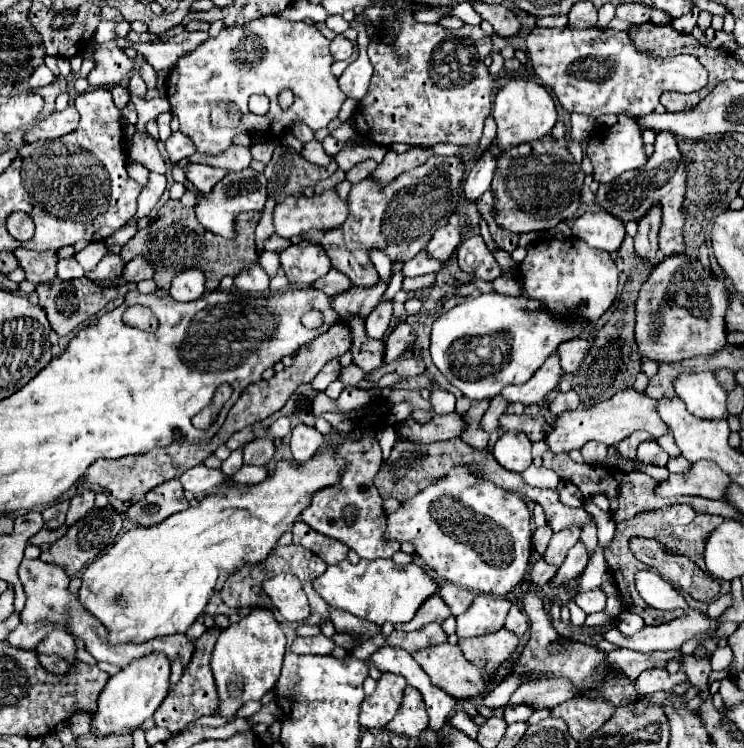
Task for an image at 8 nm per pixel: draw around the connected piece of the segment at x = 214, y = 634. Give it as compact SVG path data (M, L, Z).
M214 626L214 628L210 628L208 632L204 632L194 642L194 646L196 646L194 654L192 654L188 666L184 668L182 678L178 680L178 684L168 694L168 700L164 700L164 704L160 704L160 708L154 712L156 726L166 728L170 732L182 732L190 722L194 722L200 716L206 716L206 714L212 714L212 712L218 710L220 698L218 698L218 692L216 692L216 682L214 682L212 670L210 670L210 656L212 656L214 644L218 640L218 634L220 634L220 630Z

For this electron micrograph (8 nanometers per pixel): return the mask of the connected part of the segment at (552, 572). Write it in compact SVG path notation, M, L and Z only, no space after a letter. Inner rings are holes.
M540 558L540 560L534 564L534 568L532 568L532 582L538 584L538 586L542 586L542 584L550 582L550 580L556 576L556 572L558 572L558 566L548 564L544 558Z

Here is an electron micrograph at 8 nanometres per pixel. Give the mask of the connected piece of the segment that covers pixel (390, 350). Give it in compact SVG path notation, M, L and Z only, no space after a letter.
M400 322L392 334L386 338L386 348L384 348L384 364L396 360L406 348L412 346L414 342L414 330L406 324L406 322Z

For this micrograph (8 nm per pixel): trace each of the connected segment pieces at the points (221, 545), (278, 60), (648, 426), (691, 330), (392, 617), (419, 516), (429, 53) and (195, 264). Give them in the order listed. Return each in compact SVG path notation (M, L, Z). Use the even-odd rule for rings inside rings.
M334 446L318 450L302 464L282 458L274 464L264 482L252 486L228 486L222 492L208 494L198 506L176 512L156 526L136 526L128 530L104 556L84 570L82 588L78 592L82 604L110 630L110 642L140 644L158 636L186 632L204 612L220 572L234 572L242 564L258 564L266 560L278 538L290 530L302 510L308 508L312 496L318 490L340 482L346 464L348 462L338 456Z
M264 16L252 24L222 28L216 38L208 38L198 48L184 54L170 72L168 102L172 114L180 120L180 132L192 138L198 152L222 154L240 132L262 132L268 140L274 140L282 136L296 118L304 120L312 130L326 128L328 122L338 116L346 100L344 92L338 88L338 78L330 70L334 60L328 46L330 40L326 40L316 26L282 20L278 16ZM286 88L296 96L290 112L282 110L278 104L278 94ZM252 94L270 98L268 114L256 116L248 110L248 98ZM224 102L234 102L240 108L242 118L238 128L212 128L210 110Z
M628 388L628 390L620 390L610 400L594 404L590 408L584 408L584 410L578 408L574 412L562 412L560 416L556 416L556 422L546 432L544 442L548 444L548 448L554 454L568 454L572 450L580 450L590 440L604 442L606 446L618 444L620 440L628 438L636 430L646 430L648 434L658 438L658 436L668 432L668 426L660 420L660 416L656 416L656 400L642 396L634 388Z
M674 254L660 260L648 280L644 282L638 302L636 302L636 342L640 356L656 362L680 362L692 356L704 356L708 352L718 352L726 344L726 322L724 312L728 308L728 290L710 270L706 270L698 258L686 254Z
M348 560L340 562L340 564L334 564L334 566L328 566L326 572L322 576L318 576L314 580L314 590L334 608L342 608L342 610L348 610L352 612L354 616L358 618L364 618L368 622L374 622L378 626L382 626L384 622L392 622L392 624L398 624L398 622L410 622L416 614L416 610L422 606L422 602L426 598L430 598L432 594L438 592L438 584L436 580L418 564L408 564L408 566L398 566L394 564L394 560L360 560L356 566L350 564Z
M468 466L452 468L448 474L424 488L424 492L404 500L402 506L388 516L384 538L396 542L410 540L414 544L414 552L436 572L440 580L492 596L506 596L512 592L514 586L524 580L532 556L530 510L522 496L498 488L494 482L478 478Z
M410 10L398 12L396 14L396 22L400 22L400 34L398 34L394 46L386 46L384 42L370 42L370 46L368 46L368 56L370 56L370 62L374 66L374 74L372 74L370 88L368 88L366 96L360 100L360 104L358 104L358 108L356 108L354 116L352 116L352 124L354 124L356 134L362 140L366 136L366 142L380 144L380 146L390 146L394 142L412 144L412 146L434 146L434 144L440 144L440 142L450 142L450 144L456 144L456 146L478 146L480 136L482 136L484 120L488 118L488 114L492 110L492 98L490 98L490 94L492 94L492 82L494 82L494 78L488 74L488 70L484 66L486 56L492 52L492 38L480 26L464 26L460 30L448 30L448 28L442 28L440 24L420 24L420 22L414 20L414 16L412 16Z
M184 192L180 200L168 200L164 204L164 216L158 216L154 226L146 226L144 230L136 232L136 236L124 244L120 256L124 256L126 262L130 262L134 256L144 254L150 264L154 264L156 274L154 282L160 290L168 290L172 278L176 272L182 272L184 268L200 268L206 274L206 290L212 292L218 288L220 280L224 276L236 276L242 268L248 268L248 264L258 260L256 244L254 244L254 228L260 220L260 212L242 212L234 220L236 236L232 240L226 240L222 236L216 236L208 232L198 220L196 220L196 196L190 192Z

